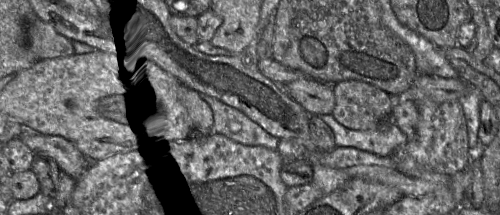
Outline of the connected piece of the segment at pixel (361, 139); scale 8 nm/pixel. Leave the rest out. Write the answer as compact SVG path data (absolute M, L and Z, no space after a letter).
M332 114L319 115L332 129L337 147L351 147L378 156L391 156L408 142L407 136L392 121L384 121L375 129L353 130L340 124Z

